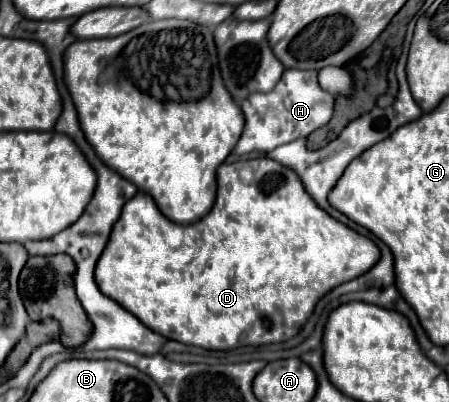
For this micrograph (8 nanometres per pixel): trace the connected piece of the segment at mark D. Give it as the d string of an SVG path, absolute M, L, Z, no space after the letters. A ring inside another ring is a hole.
M261 157L261 159L251 159L251 161L235 161L235 163L223 163L217 169L217 181L219 181L219 189L217 189L217 201L213 205L213 209L199 221L191 223L191 225L177 225L173 221L169 221L167 217L163 217L155 205L155 201L151 199L151 195L147 193L137 193L133 199L127 201L127 205L121 211L119 221L113 225L111 237L97 261L95 267L95 281L99 285L99 291L105 293L107 297L115 299L125 311L129 311L131 315L135 315L143 325L147 325L149 329L161 333L163 337L171 339L171 341L179 341L185 345L197 345L203 349L235 349L235 347L243 347L243 345L267 345L267 343L281 343L291 339L293 335L299 333L301 325L305 323L305 319L311 315L315 303L333 287L351 281L359 275L363 275L371 265L375 265L375 261L379 259L379 249L373 241L369 241L367 237L359 235L357 231L349 229L347 225L335 221L331 215L327 215L303 189L299 177L283 167L281 163Z

